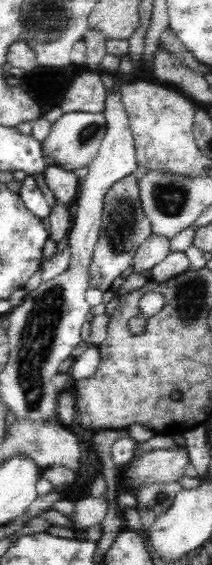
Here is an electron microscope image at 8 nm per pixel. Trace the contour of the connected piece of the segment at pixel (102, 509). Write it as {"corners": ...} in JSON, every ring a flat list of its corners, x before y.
{"corners":[[106,494,101,495,99,499,90,495,83,498,75,499,75,509,70,520,73,522,72,530,76,539,83,541,85,539,83,531,91,525,101,523,108,508]]}

